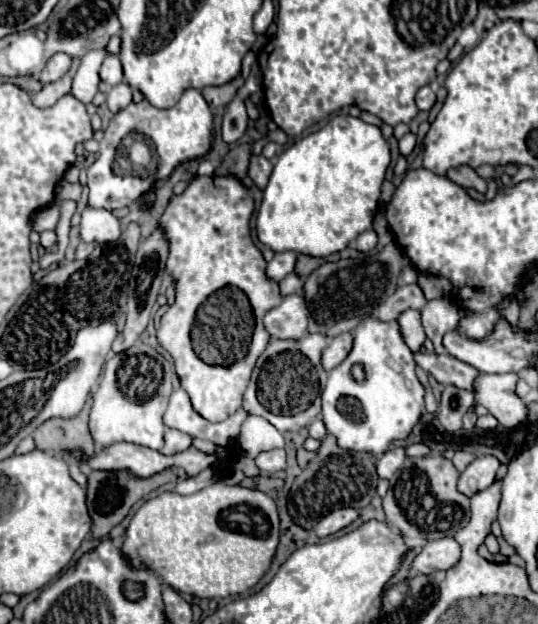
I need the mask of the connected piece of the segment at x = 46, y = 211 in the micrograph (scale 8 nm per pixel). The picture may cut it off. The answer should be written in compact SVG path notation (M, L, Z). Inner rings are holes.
M55 202L50 206L44 206L42 210L38 210L34 216L32 216L32 228L36 232L44 232L44 230L54 230L56 224L60 220L60 208Z

